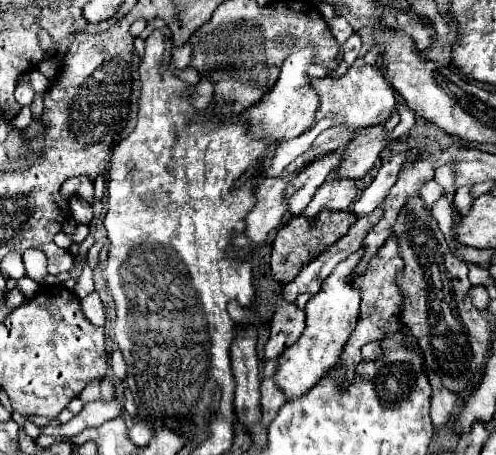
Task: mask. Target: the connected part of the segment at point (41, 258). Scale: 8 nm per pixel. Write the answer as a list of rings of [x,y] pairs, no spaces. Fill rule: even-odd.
[[[29,248],[22,255],[26,276],[31,278],[39,285],[43,284],[44,279],[48,275],[47,258],[44,253],[35,248]]]

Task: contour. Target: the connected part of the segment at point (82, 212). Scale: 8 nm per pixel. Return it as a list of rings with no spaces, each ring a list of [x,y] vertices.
[[[85,199],[71,201],[71,215],[77,223],[89,223],[93,219],[93,209]]]

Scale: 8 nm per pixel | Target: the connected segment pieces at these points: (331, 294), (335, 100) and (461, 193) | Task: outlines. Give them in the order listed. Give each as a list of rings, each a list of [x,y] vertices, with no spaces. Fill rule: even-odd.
[[[361,245],[355,253],[351,253],[345,261],[341,261],[333,269],[333,273],[323,281],[319,293],[307,301],[305,305],[307,329],[303,331],[303,335],[295,345],[283,351],[275,373],[275,383],[285,393],[287,399],[295,399],[307,393],[323,377],[323,373],[327,373],[339,361],[339,355],[351,331],[355,329],[355,321],[359,317],[359,291],[353,287],[353,271],[359,265],[363,253],[365,247]]]
[[[359,57],[349,71],[343,77],[323,77],[323,79],[313,79],[313,87],[317,89],[319,97],[321,97],[321,105],[317,109],[317,121],[325,117],[325,113],[335,113],[337,115],[337,125],[333,129],[327,129],[325,133],[321,133],[316,141],[314,141],[311,149],[304,153],[301,157],[296,159],[287,167],[283,172],[283,177],[289,173],[299,172],[305,168],[311,161],[319,157],[335,151],[336,149],[343,148],[348,142],[353,133],[357,133],[359,129],[371,127],[371,125],[379,125],[385,123],[395,107],[395,89],[385,81],[383,73],[373,67],[367,65],[363,61],[363,57]]]
[[[463,185],[463,187],[459,187],[459,189],[457,189],[457,193],[455,193],[453,203],[455,203],[455,207],[459,209],[459,213],[461,213],[461,215],[467,215],[467,213],[469,213],[469,209],[471,209],[471,205],[473,205],[471,185]]]

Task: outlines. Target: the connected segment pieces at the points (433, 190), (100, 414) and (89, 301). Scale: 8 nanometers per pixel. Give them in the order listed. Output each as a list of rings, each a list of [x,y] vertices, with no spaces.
[[[429,181],[427,187],[423,187],[421,199],[423,199],[423,203],[425,203],[427,213],[431,213],[431,205],[433,205],[441,195],[443,195],[443,187],[441,187],[437,181]]]
[[[113,399],[109,403],[97,401],[97,403],[91,403],[91,405],[85,405],[83,411],[77,413],[69,423],[57,425],[57,427],[49,425],[41,433],[53,435],[53,437],[71,437],[71,435],[81,433],[87,427],[99,427],[103,421],[117,417],[121,413],[121,407],[123,407],[121,399]]]
[[[95,291],[81,299],[81,309],[83,309],[83,315],[85,315],[93,325],[103,325],[103,323],[105,323],[103,305],[101,305],[101,299],[99,299],[99,295],[97,295]]]

